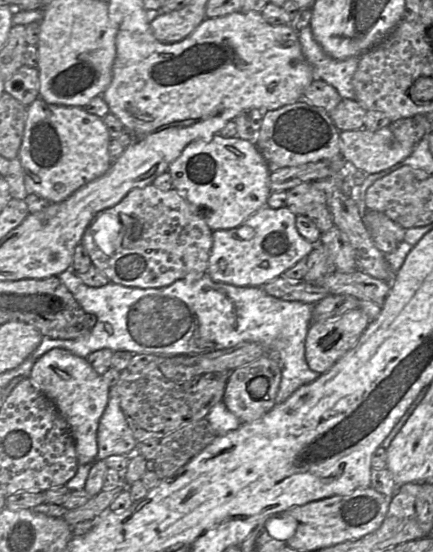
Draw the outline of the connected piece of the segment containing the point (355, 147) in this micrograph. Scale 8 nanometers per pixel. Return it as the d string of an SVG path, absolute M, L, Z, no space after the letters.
M389 127L378 131L360 129L341 131L339 147L351 169L375 174L402 162L413 151L403 147Z

